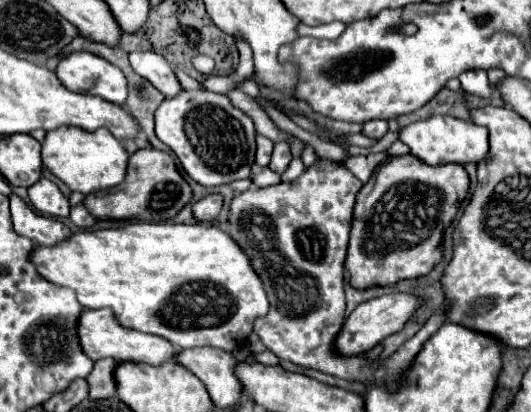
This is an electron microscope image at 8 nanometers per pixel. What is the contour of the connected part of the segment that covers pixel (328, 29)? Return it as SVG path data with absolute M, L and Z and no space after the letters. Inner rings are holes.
M332 22L332 24L322 24L322 26L298 26L300 36L314 36L314 38L338 38L344 32L346 24L342 22Z

